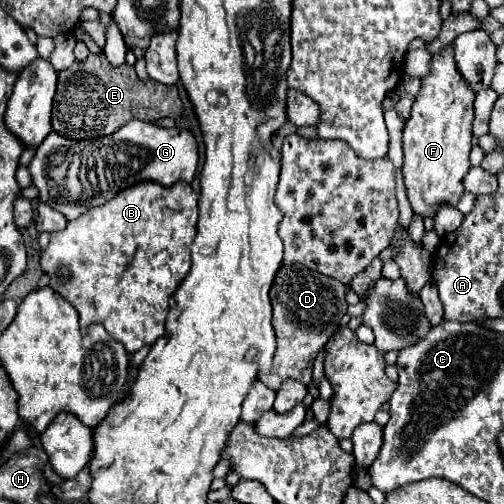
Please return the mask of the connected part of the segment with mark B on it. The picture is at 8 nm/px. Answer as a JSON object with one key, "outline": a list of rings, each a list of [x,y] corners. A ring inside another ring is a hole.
{"outline":[[[139,182],[119,192],[103,206],[91,208],[69,222],[63,232],[51,234],[51,242],[41,254],[41,268],[51,278],[49,288],[75,306],[83,334],[87,334],[91,324],[103,324],[107,334],[121,342],[129,354],[151,346],[165,332],[169,298],[191,270],[189,246],[197,232],[197,216],[199,192],[187,182],[177,182],[171,188],[163,188],[155,182]]]}

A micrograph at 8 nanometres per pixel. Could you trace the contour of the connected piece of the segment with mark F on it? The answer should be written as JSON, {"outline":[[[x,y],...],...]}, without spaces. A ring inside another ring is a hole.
{"outline":[[[447,46],[443,52],[433,56],[433,72],[425,76],[421,82],[421,92],[415,98],[415,104],[411,108],[411,118],[403,132],[403,180],[405,180],[405,192],[407,200],[413,208],[413,214],[419,218],[435,218],[439,204],[457,206],[461,194],[463,194],[463,176],[471,168],[469,164],[469,152],[471,152],[471,124],[473,124],[473,100],[475,94],[463,82],[459,76],[455,62],[453,62],[453,46]]]}

